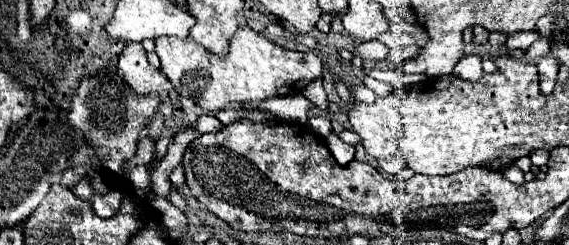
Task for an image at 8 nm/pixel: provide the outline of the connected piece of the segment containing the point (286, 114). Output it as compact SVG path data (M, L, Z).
M297 94L297 96L281 96L279 100L267 100L267 104L247 104L247 108L259 108L275 114L281 120L293 120L305 124L307 112L315 108L315 104L305 96Z

